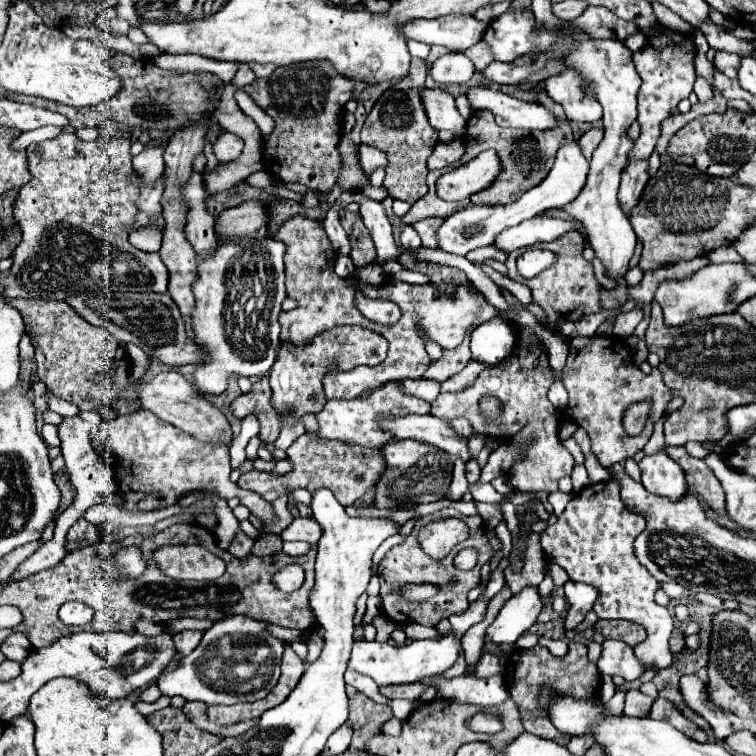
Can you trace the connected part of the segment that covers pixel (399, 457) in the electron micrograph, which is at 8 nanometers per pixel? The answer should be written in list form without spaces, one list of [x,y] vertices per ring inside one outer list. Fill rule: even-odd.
[[[392,440],[382,448],[386,470],[376,484],[374,508],[396,508],[402,504],[420,504],[420,502],[438,502],[446,496],[452,482],[454,460],[448,452],[414,442],[414,440]]]

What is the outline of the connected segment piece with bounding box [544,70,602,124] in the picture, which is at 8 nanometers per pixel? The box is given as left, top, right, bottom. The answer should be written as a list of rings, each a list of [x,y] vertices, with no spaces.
[[[566,70],[558,76],[552,76],[544,82],[546,94],[564,108],[564,114],[570,122],[590,122],[596,124],[602,120],[602,108],[592,96],[584,92],[584,80],[576,72]]]

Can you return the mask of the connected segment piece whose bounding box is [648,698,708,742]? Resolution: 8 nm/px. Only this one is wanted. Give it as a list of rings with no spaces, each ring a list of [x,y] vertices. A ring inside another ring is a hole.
[[[656,698],[654,704],[652,704],[652,710],[648,714],[648,718],[654,718],[654,720],[666,720],[670,722],[676,730],[680,730],[682,734],[686,734],[688,738],[696,740],[696,742],[708,742],[708,734],[698,728],[694,722],[690,722],[686,716],[682,716],[676,706],[664,698]]]

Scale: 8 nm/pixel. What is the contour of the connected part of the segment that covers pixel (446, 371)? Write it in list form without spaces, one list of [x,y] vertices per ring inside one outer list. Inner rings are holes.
[[[470,332],[466,334],[466,338],[464,338],[464,342],[460,346],[456,346],[452,350],[444,350],[442,358],[432,360],[432,364],[426,370],[424,378],[432,378],[432,380],[438,380],[438,382],[444,382],[450,376],[454,376],[456,372],[460,372],[472,358],[468,344],[470,344]]]

